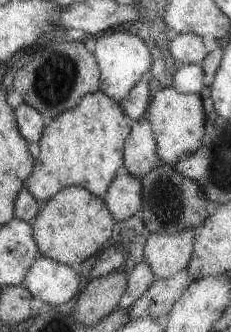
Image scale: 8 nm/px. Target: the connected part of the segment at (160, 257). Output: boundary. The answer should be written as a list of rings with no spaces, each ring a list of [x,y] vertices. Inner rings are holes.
[[[183,229],[175,234],[148,233],[142,249],[142,260],[147,263],[155,279],[164,279],[186,268],[194,241],[194,231]]]

